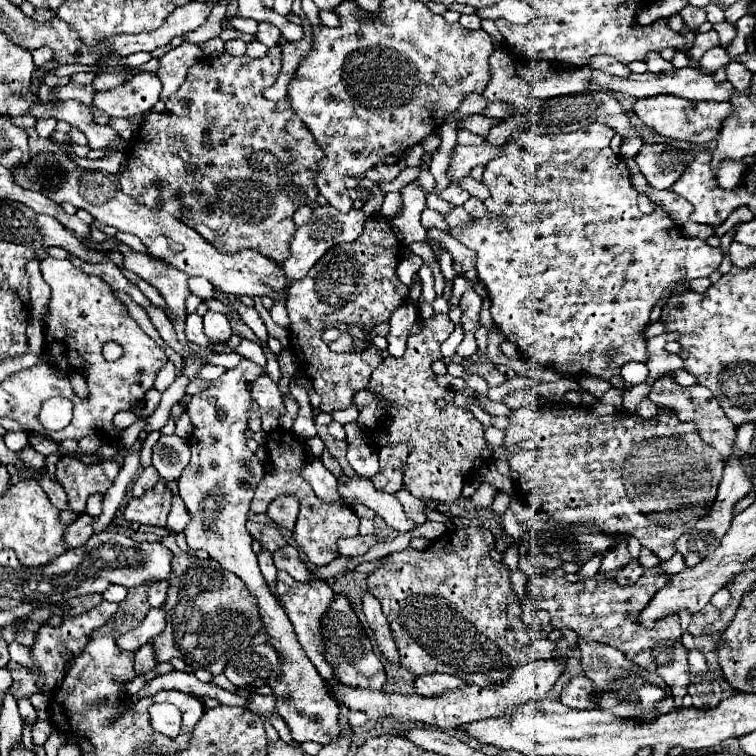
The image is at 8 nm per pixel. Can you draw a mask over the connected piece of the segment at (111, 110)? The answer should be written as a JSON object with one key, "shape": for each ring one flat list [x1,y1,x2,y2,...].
{"shape":[[139,73,115,89,95,91,93,105,111,117,129,119,133,115,147,113,159,101,159,95,161,95,159,77,155,73]]}

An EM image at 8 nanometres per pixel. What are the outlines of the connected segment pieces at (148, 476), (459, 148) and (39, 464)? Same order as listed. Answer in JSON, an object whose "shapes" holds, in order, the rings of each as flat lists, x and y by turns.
{"shapes":[[[145,467,143,473,137,477,137,481,133,483,133,489,131,489,131,495,133,497,141,497,143,493,147,493,159,479,159,473,155,467]],[[487,141,479,147,465,147,465,145,455,145,453,147,453,159,445,171,449,181,457,185,463,177,469,175,469,171,475,165,487,165,493,157,501,153,501,147,491,147]],[[27,447,27,449,23,449,23,451,19,453,19,457,21,457,21,461,25,463,25,467,27,467,29,471,41,473,41,471,45,469,45,455,37,453,33,447]]]}

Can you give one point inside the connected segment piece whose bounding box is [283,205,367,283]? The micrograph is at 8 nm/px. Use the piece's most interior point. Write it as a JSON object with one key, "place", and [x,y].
{"place":[327,227]}

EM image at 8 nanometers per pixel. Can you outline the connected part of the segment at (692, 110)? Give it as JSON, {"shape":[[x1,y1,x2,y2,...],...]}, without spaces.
{"shape":[[655,95,645,97,633,103,631,111,641,119,641,123,667,139,681,139,689,143,707,143,717,139,717,131,721,131,721,119,733,111,729,103,717,103,717,101,689,101,675,95]]}

